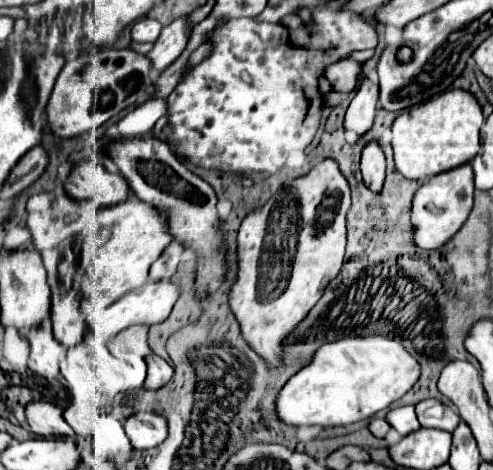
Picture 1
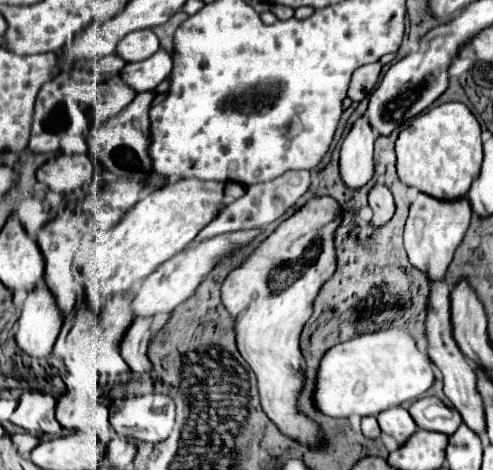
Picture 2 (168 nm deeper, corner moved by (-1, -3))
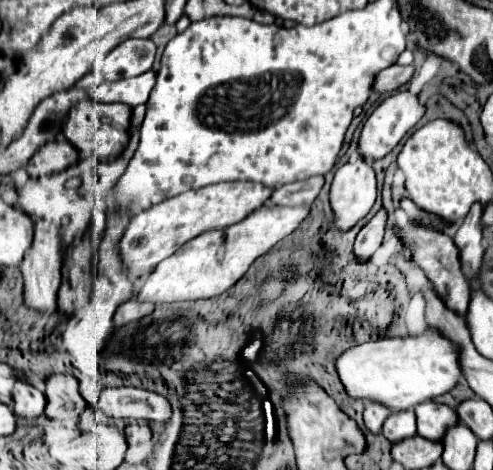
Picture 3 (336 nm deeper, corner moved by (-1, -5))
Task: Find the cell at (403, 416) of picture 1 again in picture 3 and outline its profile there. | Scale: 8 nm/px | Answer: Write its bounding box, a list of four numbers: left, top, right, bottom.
[382,410,416,442]

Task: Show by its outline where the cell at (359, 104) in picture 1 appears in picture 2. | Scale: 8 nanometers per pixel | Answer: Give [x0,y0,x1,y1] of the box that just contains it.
[340,114,376,188]

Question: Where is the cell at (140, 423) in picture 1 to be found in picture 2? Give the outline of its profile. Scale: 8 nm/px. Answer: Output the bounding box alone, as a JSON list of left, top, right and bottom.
[110,394,174,442]

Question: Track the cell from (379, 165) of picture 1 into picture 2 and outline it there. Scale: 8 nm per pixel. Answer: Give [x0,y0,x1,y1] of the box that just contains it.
[368,182,394,226]

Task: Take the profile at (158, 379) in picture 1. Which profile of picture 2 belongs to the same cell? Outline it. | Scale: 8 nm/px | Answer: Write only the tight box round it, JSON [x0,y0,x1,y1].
[120,318,152,374]

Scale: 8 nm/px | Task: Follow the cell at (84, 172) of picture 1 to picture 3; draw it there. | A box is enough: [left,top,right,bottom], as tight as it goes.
[26,140,78,178]

